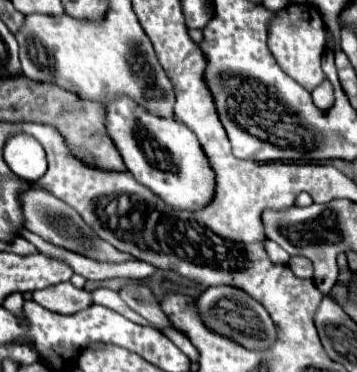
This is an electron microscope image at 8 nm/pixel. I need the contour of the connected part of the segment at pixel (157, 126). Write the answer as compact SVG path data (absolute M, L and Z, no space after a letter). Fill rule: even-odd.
M127 96L107 106L107 132L137 182L155 192L175 210L201 210L213 202L215 176L197 136L179 120L157 118Z

